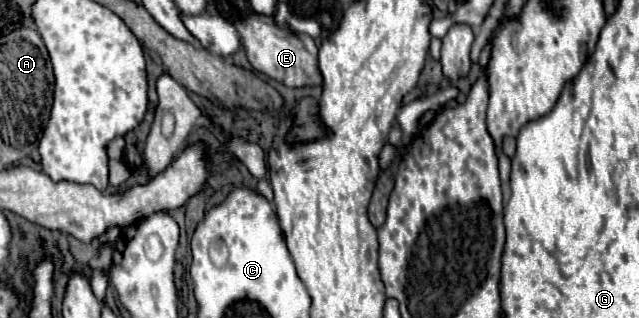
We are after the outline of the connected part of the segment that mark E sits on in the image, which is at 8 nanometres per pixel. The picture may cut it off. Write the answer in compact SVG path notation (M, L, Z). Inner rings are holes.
M261 16L243 18L237 22L237 28L243 40L243 48L247 50L247 58L255 70L267 74L269 78L285 86L309 86L309 74L311 74L311 86L319 86L323 82L319 64L315 62L317 46L311 36L301 36L287 28L279 28L275 22ZM307 60L313 60L313 62L309 64Z

